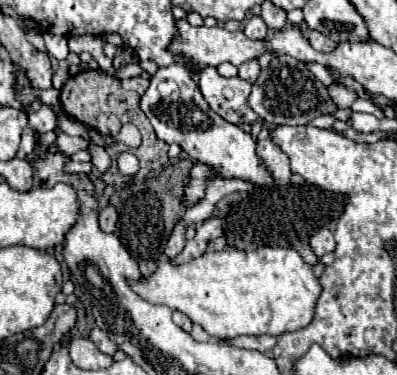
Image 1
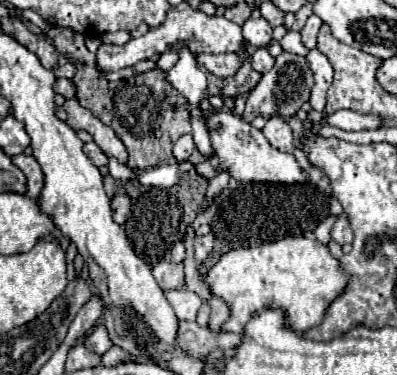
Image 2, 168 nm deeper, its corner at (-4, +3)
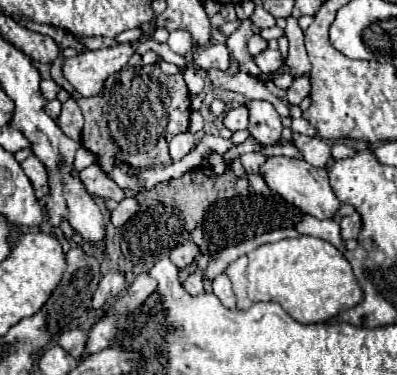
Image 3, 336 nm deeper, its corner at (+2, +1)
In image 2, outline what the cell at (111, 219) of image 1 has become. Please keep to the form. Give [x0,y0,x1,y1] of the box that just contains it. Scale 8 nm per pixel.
[112,194,130,226]

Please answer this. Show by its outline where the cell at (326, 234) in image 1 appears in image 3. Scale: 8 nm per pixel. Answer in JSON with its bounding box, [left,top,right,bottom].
[340,212,362,240]

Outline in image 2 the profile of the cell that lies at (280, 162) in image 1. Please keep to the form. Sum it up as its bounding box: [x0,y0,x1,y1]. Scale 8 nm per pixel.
[262,116,294,154]

